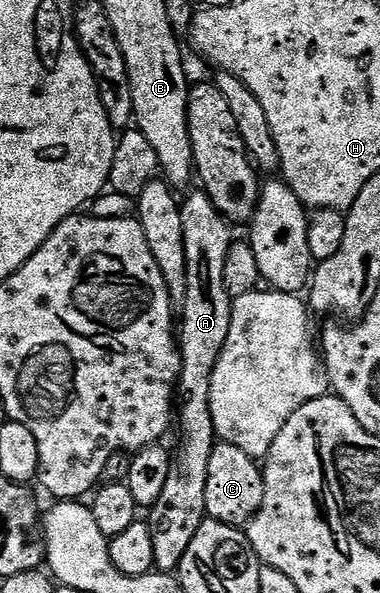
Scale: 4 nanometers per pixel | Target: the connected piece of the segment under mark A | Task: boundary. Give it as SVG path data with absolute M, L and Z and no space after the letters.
M196 189L193 195L183 196L180 212L182 213L182 237L186 241L186 297L178 311L178 346L180 348L178 427L180 423L180 448L174 451L172 455L170 477L166 477L166 485L162 489L162 497L158 497L158 501L150 508L147 512L148 516L146 516L146 522L152 534L152 540L154 541L155 570L160 573L172 573L179 568L182 557L186 557L186 549L190 549L190 541L194 541L194 533L198 533L198 529L206 518L204 509L206 505L206 469L210 469L210 453L216 448L218 442L216 430L214 429L214 417L210 413L210 385L214 381L214 369L218 365L218 357L222 357L222 349L226 345L226 337L230 337L230 325L232 324L232 298L226 293L226 253L230 253L230 245L234 241L234 235L232 235L233 228L230 226L228 220L222 217L222 213L218 213L218 209L214 209L214 201L210 201L210 197L203 189Z

